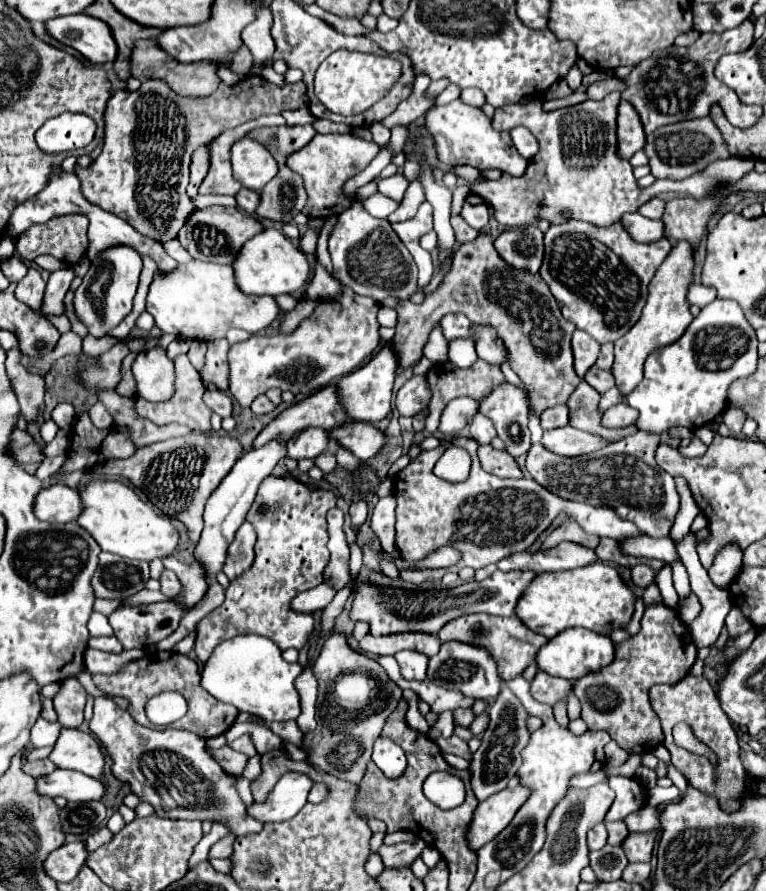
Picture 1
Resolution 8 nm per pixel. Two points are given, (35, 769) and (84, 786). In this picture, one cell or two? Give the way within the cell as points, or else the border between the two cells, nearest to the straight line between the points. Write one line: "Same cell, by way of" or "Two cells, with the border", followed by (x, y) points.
Two cells, with the border (36, 778), (41, 777), (45, 774), (53, 773), (57, 768)

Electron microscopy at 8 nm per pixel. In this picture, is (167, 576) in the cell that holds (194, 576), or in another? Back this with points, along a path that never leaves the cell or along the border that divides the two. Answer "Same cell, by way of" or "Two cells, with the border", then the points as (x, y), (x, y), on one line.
Two cells, with the border (165, 568), (172, 570), (178, 576), (181, 585), (181, 593), (178, 593), (178, 595), (176, 595), (176, 597), (174, 598), (170, 598)

